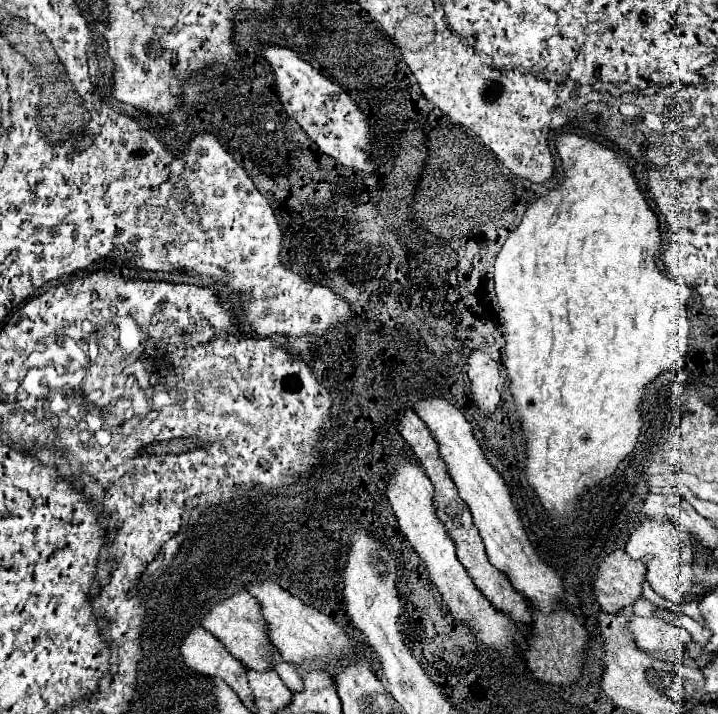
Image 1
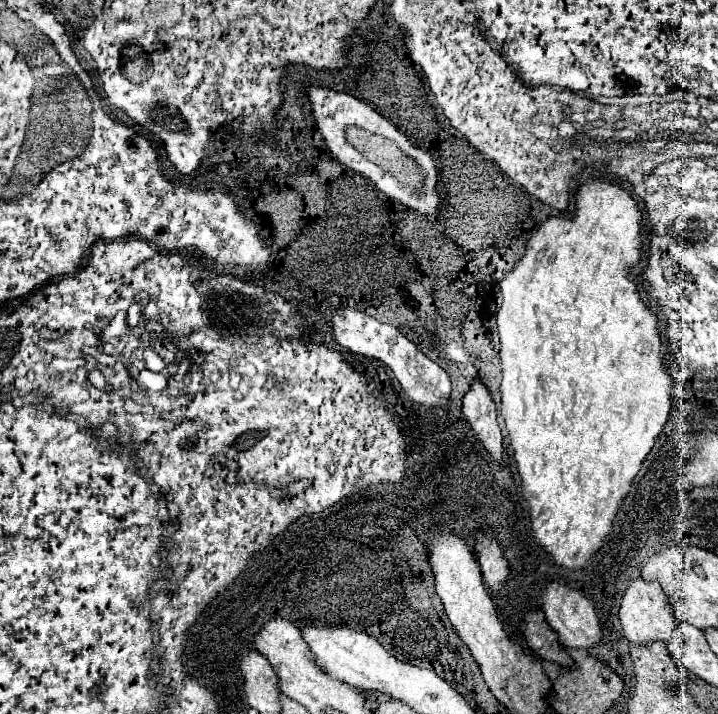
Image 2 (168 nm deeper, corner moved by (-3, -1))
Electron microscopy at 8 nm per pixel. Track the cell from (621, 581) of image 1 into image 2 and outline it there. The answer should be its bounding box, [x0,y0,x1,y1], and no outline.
[618,578,674,644]

